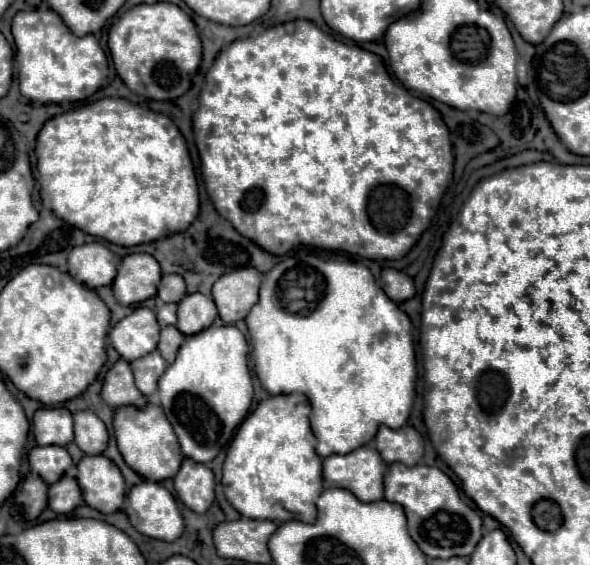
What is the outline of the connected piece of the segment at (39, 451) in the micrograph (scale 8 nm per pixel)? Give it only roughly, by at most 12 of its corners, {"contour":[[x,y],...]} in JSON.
{"contour":[[35,446],[29,464],[53,484],[73,462],[61,446]]}

